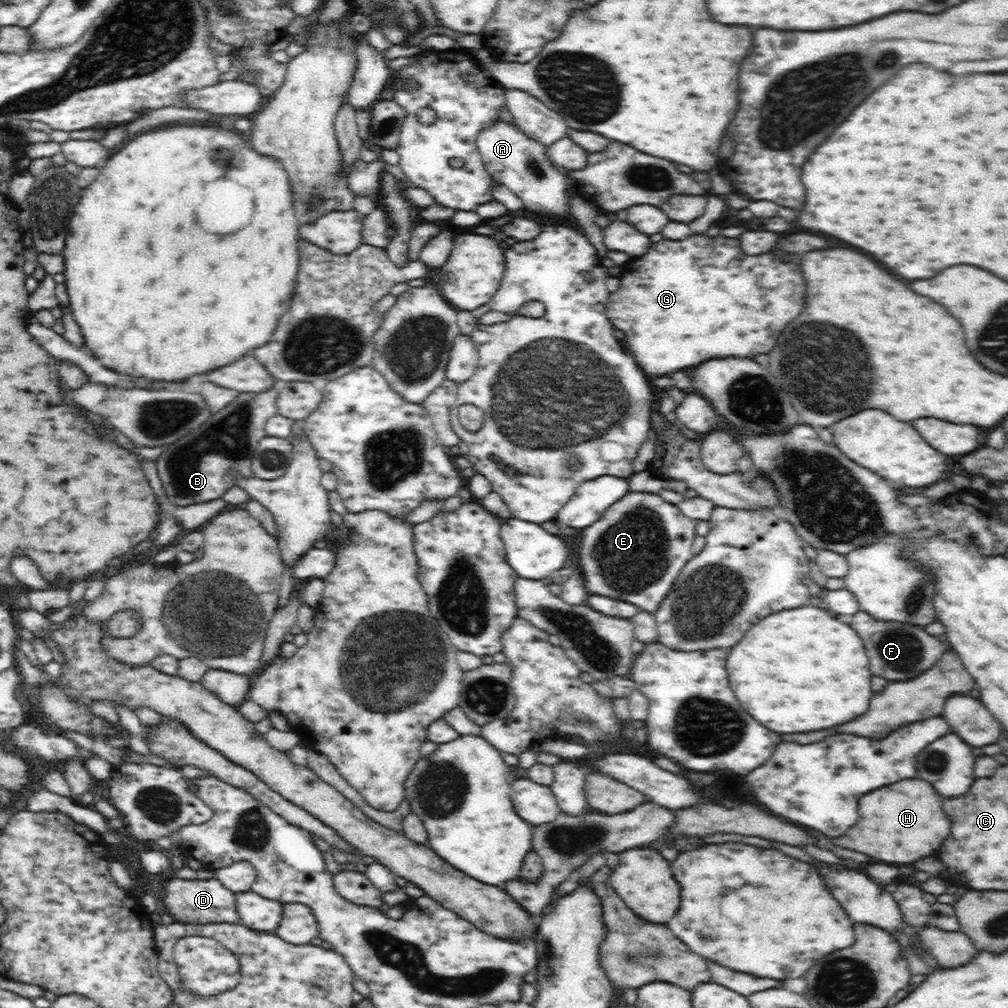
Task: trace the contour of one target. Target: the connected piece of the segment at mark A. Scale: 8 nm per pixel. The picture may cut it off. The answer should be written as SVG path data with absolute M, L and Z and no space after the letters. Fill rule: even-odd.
M504 122L489 123L480 134L476 136L476 148L480 158L484 161L486 169L493 176L496 183L504 185L512 191L534 212L540 212L540 216L556 216L560 220L570 220L570 208L568 208L568 186L564 176L554 168L554 164L546 158L546 148L542 142L536 142L534 138L528 138L523 130L516 126L508 126Z

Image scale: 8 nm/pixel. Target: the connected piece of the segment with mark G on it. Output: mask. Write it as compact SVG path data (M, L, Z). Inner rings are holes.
M690 236L686 240L662 240L654 244L644 256L640 258L630 258L624 262L617 270L620 274L620 288L612 293L608 299L608 318L610 322L626 334L626 346L628 352L634 356L638 362L640 370L652 376L662 376L670 374L680 368L692 368L704 362L704 358L748 358L752 354L768 354L772 346L776 346L776 338L782 334L784 326L792 322L794 318L800 316L800 310L804 310L804 276L800 274L800 266L792 262L782 262L774 254L760 254L760 256L748 256L740 248L738 238L726 238L726 236L716 236L716 238L706 238L706 236Z

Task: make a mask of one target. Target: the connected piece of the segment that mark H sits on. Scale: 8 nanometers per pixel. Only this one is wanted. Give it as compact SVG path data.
M916 778L902 780L864 794L858 804L858 814L864 820L860 820L860 824L850 830L850 836L839 836L832 844L864 852L876 858L876 862L904 865L922 856L930 856L940 850L940 842L950 834L950 820L942 810L940 796L928 782Z

